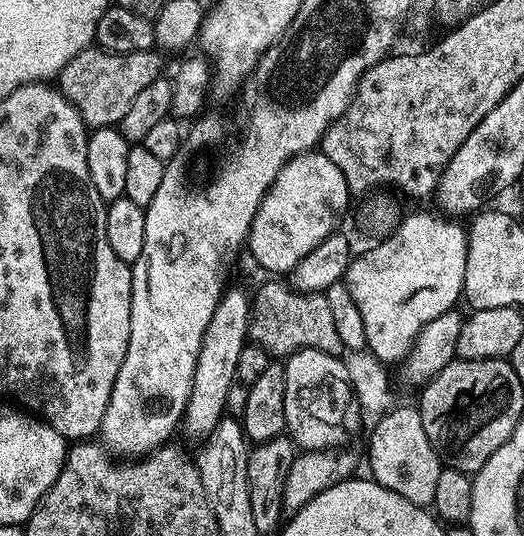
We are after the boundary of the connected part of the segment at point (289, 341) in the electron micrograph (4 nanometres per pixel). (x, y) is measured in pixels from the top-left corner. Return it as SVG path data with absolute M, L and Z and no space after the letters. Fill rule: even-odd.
M267 280L251 303L249 338L254 345L265 348L272 356L290 356L296 350L320 350L336 356L344 353L341 336L333 325L326 293L303 293L283 280Z

